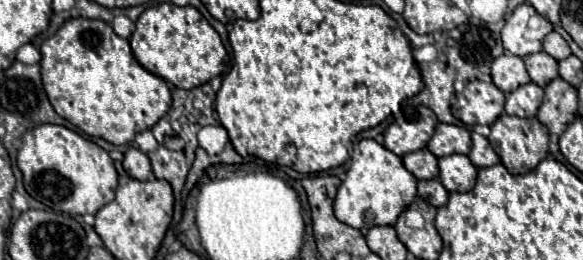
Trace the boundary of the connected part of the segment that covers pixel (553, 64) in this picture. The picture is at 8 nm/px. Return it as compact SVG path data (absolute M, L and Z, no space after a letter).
M545 51L527 55L527 57L523 57L523 61L527 65L531 81L537 83L539 87L547 87L547 83L551 83L559 75L559 71L557 71L559 63Z

